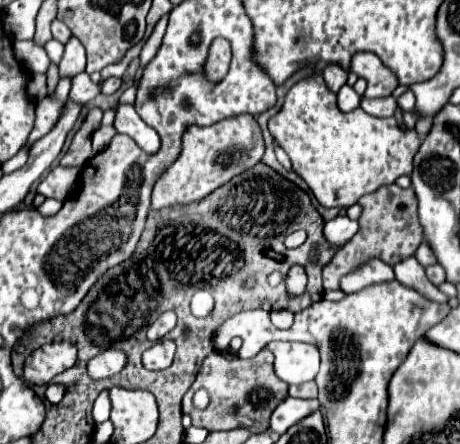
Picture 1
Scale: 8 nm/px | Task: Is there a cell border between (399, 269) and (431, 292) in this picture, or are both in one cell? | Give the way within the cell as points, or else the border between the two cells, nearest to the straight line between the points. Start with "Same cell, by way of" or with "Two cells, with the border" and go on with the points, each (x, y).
Same cell, by way of (415, 280)

